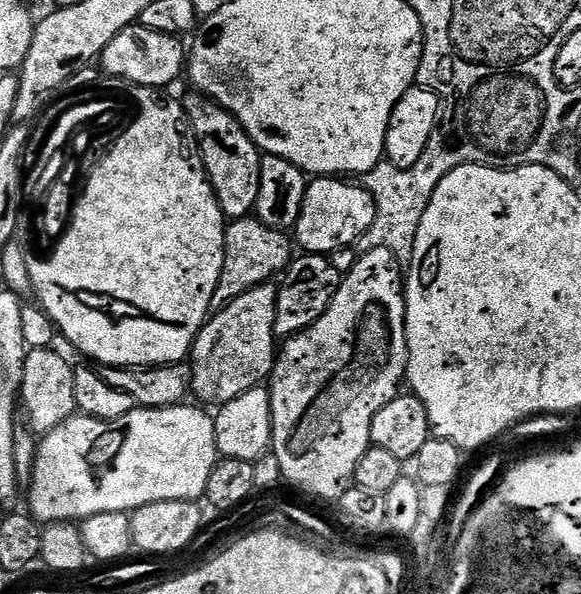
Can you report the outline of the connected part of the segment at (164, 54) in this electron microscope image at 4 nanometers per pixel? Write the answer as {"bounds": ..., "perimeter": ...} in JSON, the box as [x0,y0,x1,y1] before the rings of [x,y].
{"bounds":[99,24,187,89],"perimeter":[[[140,24],[126,27],[119,35],[115,35],[109,45],[99,55],[104,70],[119,78],[129,80],[138,87],[156,89],[167,88],[179,76],[182,77],[186,67],[187,50],[182,46],[180,37],[151,31]]]}

